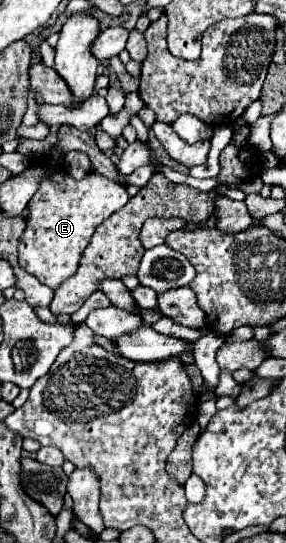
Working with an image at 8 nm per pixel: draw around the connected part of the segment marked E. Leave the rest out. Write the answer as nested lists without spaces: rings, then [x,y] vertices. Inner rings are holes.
[[[40,158],[46,166],[46,176],[40,180],[40,190],[30,200],[28,228],[20,238],[20,266],[36,276],[44,286],[56,290],[66,278],[70,278],[80,262],[84,248],[88,246],[94,230],[128,200],[126,188],[108,180],[96,172],[90,172],[84,180],[74,180],[60,164],[50,158]]]

